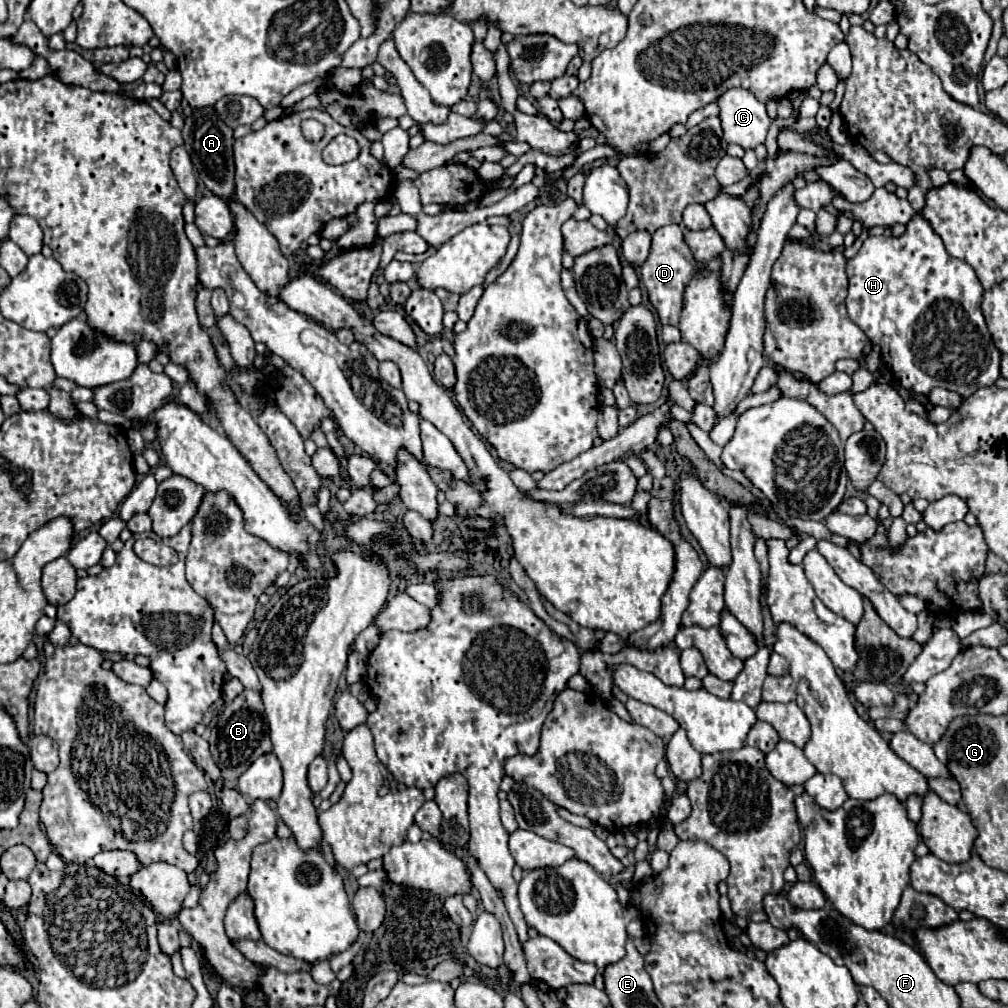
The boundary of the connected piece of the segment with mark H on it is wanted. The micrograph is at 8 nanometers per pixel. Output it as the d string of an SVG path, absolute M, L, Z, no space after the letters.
M920 213L910 219L900 237L868 237L856 257L848 261L846 273L850 281L848 315L872 343L880 345L882 361L904 389L928 395L932 387L944 387L968 397L978 387L994 385L1000 377L1000 351L992 343L980 309L984 289L966 261L948 255L940 235Z

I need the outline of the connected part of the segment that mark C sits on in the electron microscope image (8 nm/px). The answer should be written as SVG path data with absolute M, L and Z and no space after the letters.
M726 91L726 95L718 99L718 107L724 139L728 143L754 149L766 141L770 117L766 115L764 103L750 95L750 91Z

